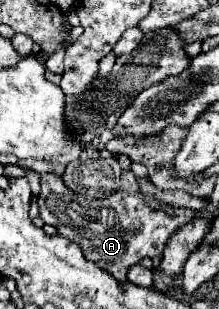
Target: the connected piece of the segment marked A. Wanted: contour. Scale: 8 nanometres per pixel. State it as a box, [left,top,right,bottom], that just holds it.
[39,171,199,279]

